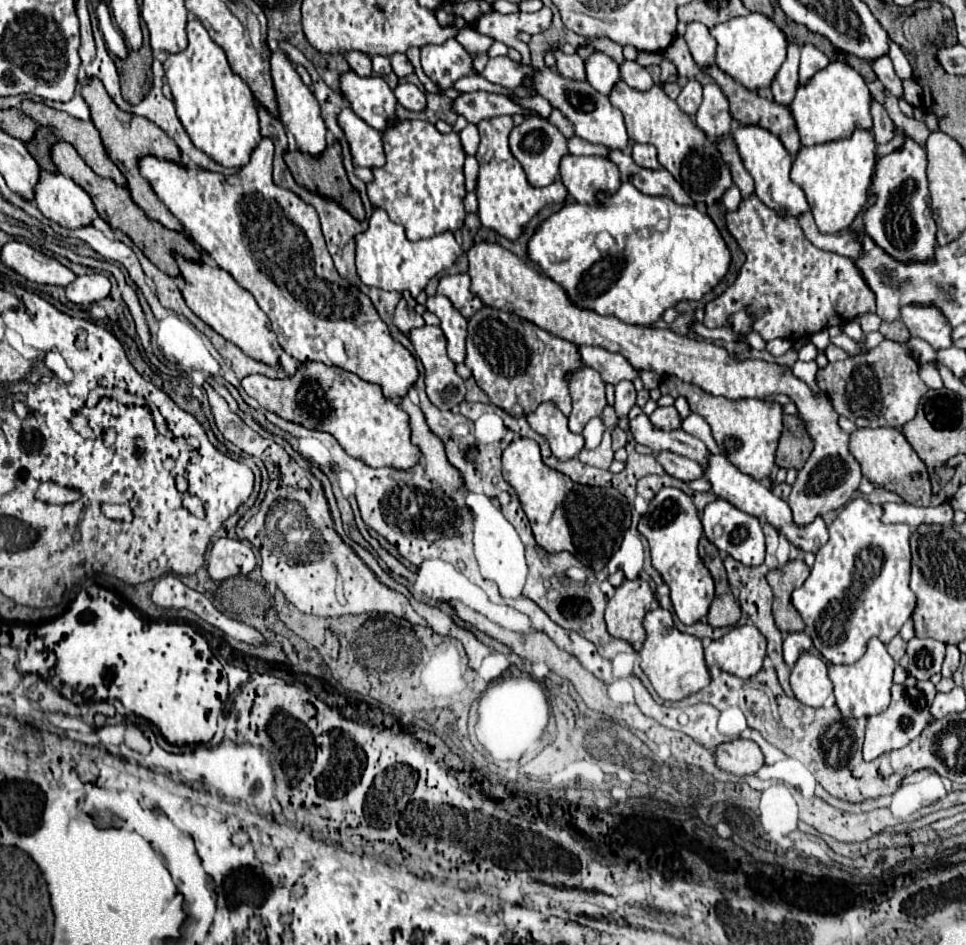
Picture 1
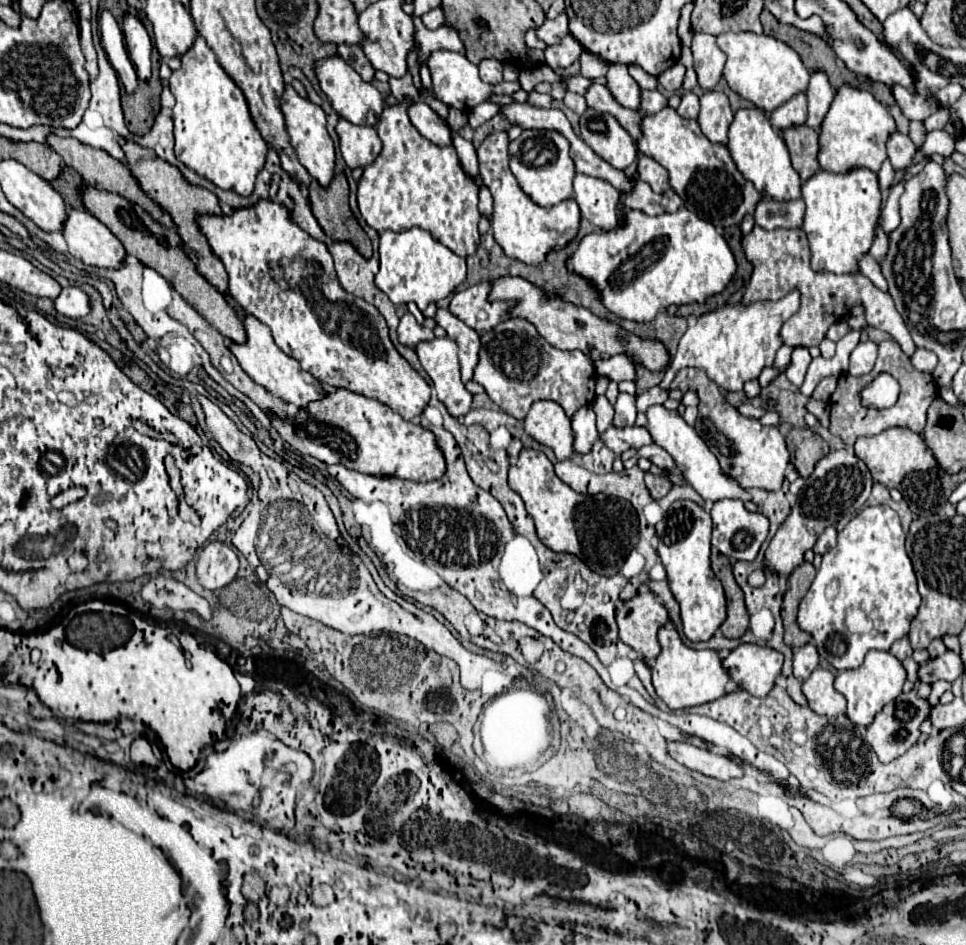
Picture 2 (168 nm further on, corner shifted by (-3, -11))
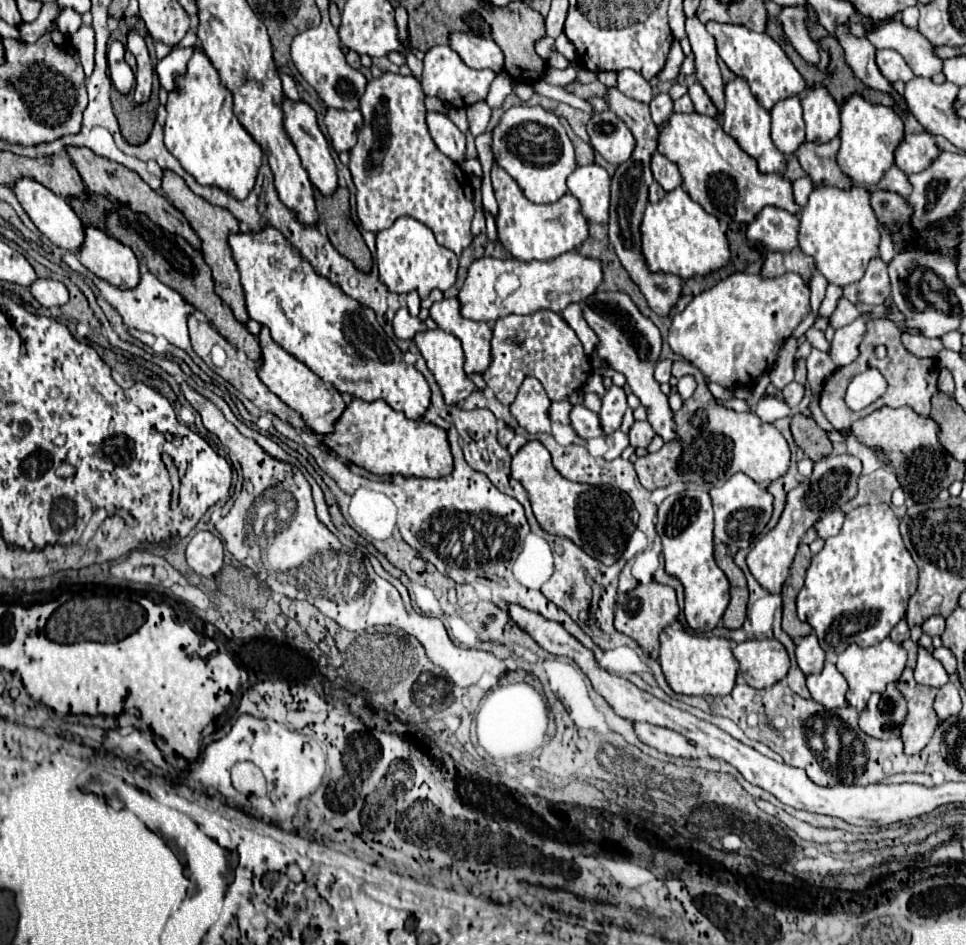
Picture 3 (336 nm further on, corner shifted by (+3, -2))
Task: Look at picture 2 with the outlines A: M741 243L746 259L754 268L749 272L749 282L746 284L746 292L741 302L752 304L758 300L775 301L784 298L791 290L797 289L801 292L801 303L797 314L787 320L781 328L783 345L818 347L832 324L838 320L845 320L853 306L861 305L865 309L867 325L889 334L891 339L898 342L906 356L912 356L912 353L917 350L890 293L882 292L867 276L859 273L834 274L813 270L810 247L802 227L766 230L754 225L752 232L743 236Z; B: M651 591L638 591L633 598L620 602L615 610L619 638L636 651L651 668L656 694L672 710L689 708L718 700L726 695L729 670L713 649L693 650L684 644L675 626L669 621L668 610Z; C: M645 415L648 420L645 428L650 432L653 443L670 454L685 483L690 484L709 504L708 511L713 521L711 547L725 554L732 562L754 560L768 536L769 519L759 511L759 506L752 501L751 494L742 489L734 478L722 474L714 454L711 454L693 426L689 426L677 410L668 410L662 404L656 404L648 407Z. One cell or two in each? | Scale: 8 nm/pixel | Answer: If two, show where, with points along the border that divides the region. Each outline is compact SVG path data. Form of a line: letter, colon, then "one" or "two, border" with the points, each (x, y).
A: one
B: two, border (668, 620), (657, 632), (660, 650), (652, 668)
C: two, border (709, 504), (721, 497), (737, 497), (751, 510), (758, 511)

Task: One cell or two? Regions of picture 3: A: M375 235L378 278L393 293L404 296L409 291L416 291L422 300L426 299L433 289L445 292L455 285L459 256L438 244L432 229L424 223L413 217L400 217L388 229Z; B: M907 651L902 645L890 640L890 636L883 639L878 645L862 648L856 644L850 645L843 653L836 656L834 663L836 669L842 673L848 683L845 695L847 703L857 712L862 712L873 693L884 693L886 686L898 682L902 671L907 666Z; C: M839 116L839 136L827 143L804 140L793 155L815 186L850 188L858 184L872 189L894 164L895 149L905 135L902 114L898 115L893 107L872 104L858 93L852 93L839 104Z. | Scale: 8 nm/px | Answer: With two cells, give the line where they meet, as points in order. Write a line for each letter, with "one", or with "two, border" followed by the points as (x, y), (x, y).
A: one
B: one
C: two, border (839, 136), (839, 146), (835, 159), (839, 168), (853, 183)

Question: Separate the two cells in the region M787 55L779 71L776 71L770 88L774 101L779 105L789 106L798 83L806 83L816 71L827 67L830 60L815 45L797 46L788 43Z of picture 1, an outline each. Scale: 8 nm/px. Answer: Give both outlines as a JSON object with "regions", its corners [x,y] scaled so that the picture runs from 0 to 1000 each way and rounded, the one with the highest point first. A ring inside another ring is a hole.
{"regions":[[[[816,46],[814,53],[814,62],[808,68],[806,75],[803,75],[797,90],[801,107],[811,112],[817,112],[826,92],[826,88],[828,88],[826,78],[828,49]]],[[[844,48],[828,49],[828,69],[826,71],[826,78],[828,87],[834,88],[845,75],[856,71],[859,63],[856,58],[849,54]]]]}

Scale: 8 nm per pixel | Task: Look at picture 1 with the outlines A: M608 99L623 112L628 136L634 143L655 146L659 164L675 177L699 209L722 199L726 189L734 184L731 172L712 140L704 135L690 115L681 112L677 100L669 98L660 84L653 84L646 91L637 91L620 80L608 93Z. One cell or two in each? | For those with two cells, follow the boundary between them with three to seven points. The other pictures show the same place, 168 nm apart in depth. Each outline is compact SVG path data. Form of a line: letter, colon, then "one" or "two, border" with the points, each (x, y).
A: one

